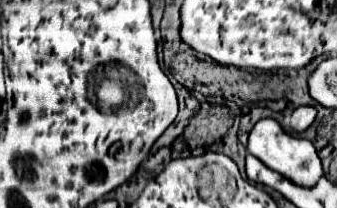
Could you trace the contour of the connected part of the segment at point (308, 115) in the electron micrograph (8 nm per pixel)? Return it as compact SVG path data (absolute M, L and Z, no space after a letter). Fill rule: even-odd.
M309 105L297 107L297 109L291 113L291 127L293 127L293 131L297 131L297 133L305 131L305 129L313 123L315 115L317 115L315 107L309 107Z

